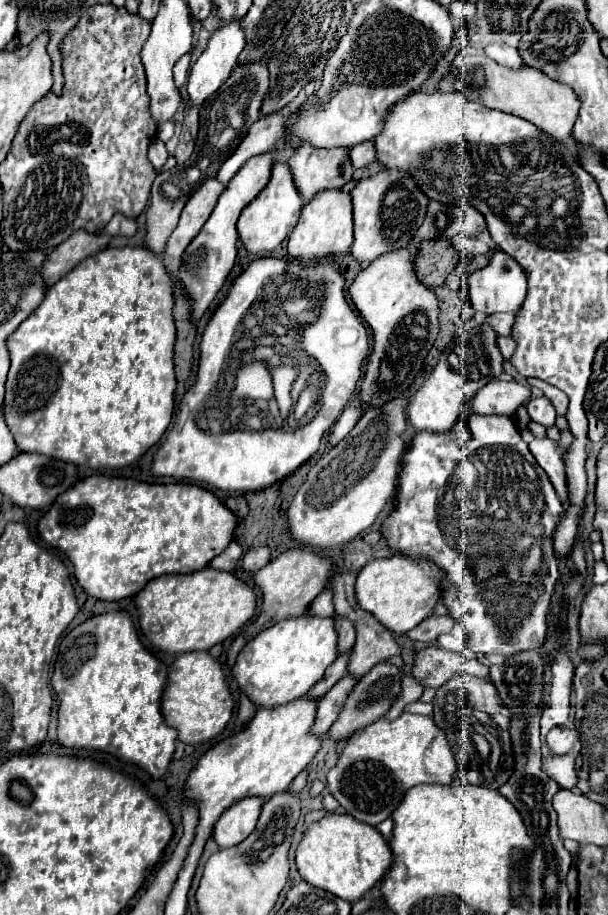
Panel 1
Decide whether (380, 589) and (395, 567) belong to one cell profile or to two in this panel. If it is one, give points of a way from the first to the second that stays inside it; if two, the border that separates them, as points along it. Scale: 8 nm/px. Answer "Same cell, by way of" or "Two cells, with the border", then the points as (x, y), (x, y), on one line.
Same cell, by way of (385, 577)

